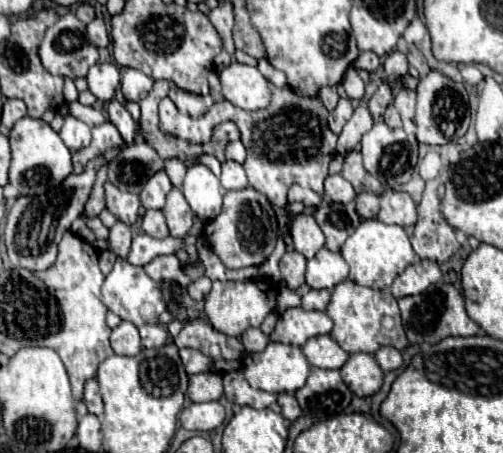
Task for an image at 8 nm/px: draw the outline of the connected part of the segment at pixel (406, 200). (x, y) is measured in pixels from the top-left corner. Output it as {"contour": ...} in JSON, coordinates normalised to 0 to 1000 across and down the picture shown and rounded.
{"contour":[[[765,419],[757,428],[757,459],[750,481],[765,494],[789,494],[789,499],[821,499],[829,490],[825,446],[809,424],[789,419]]]}

